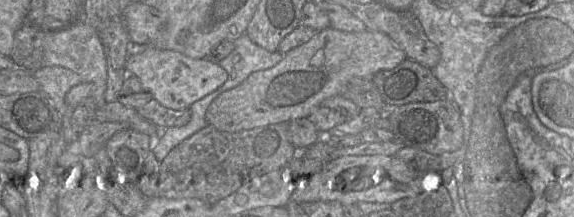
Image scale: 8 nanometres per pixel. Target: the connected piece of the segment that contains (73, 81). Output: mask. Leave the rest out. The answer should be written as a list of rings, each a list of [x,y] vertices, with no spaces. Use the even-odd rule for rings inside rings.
[[[46,66],[32,73],[43,92],[58,112],[63,127],[72,123],[73,108],[65,103],[65,95],[74,86],[82,83],[81,77],[64,67]]]

